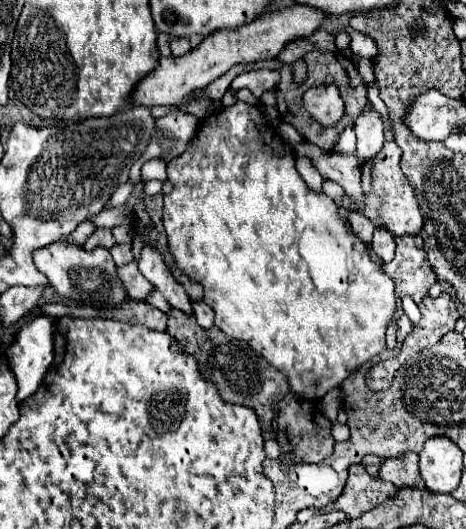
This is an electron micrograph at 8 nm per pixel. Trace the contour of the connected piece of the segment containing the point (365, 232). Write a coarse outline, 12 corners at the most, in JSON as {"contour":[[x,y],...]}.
{"contour":[[358,212],[348,220],[364,244],[372,242],[374,224]]}

